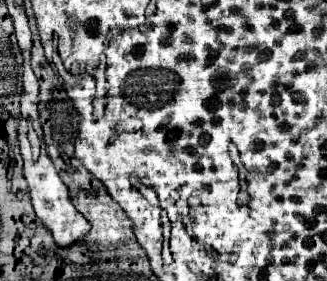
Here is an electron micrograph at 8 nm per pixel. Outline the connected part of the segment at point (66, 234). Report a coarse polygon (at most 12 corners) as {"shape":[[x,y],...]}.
{"shape":[[18,136],[24,178],[40,222],[56,246],[70,248],[90,232],[46,148],[34,162]]}

